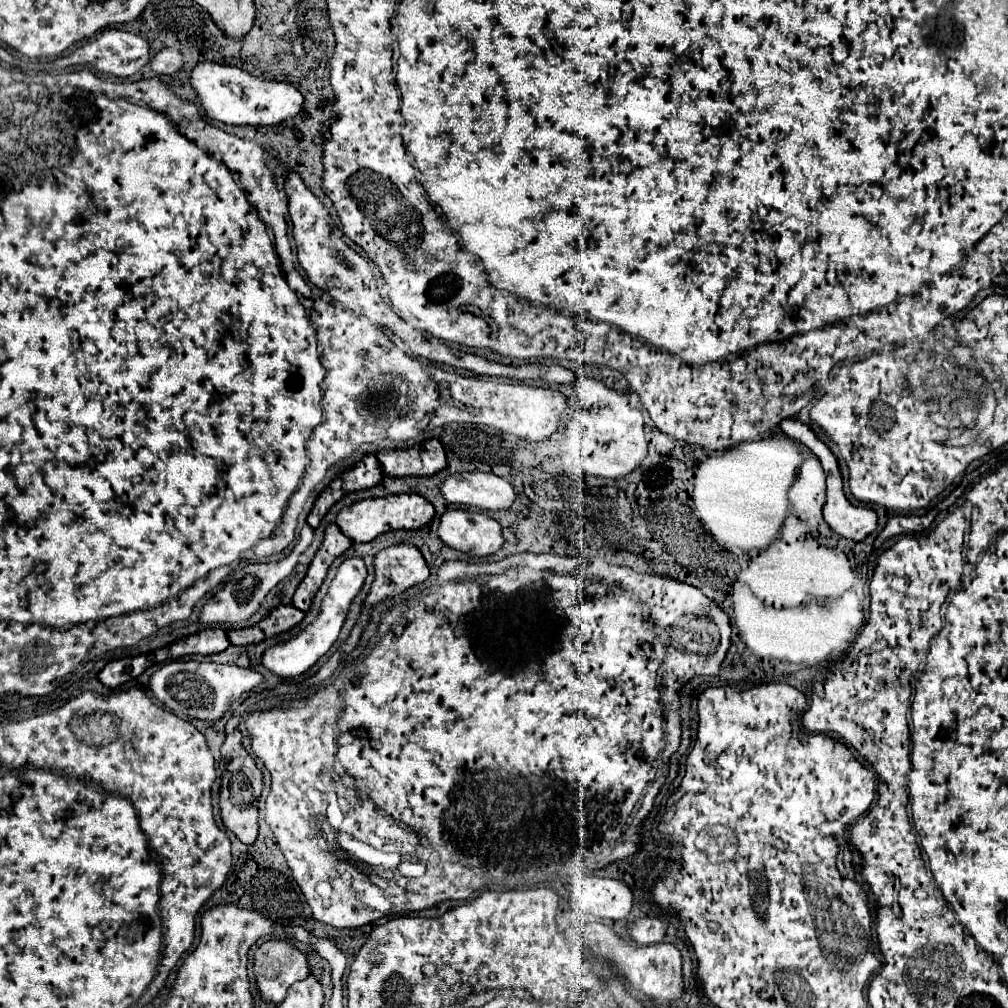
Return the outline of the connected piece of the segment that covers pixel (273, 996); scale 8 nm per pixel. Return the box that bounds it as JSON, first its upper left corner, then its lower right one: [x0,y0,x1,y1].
[254,941,310,1003]

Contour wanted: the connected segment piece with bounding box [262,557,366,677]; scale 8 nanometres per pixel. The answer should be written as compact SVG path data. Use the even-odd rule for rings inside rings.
M352 557L352 559L346 559L340 567L338 567L338 573L334 577L334 581L330 583L328 587L328 593L326 597L322 599L322 607L320 607L320 615L306 627L302 629L296 637L284 641L284 643L278 643L270 649L264 651L262 655L262 665L266 669L270 669L272 673L280 675L280 677L298 677L302 675L304 671L308 671L332 645L334 641L338 639L338 633L342 629L342 623L346 619L346 613L348 613L348 607L350 607L350 601L358 595L362 583L366 579L366 565L360 557Z

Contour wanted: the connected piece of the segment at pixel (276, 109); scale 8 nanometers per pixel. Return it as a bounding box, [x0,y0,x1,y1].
[190,61,302,125]

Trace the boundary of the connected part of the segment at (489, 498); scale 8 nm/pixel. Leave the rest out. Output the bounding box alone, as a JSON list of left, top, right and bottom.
[440,471,516,511]

